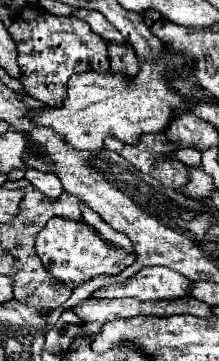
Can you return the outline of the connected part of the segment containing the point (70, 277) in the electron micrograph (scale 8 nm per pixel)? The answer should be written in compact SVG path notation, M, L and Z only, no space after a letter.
M55 216L45 224L45 228L35 238L35 250L47 272L51 272L55 280L71 288L77 288L83 282L89 282L91 278L101 274L115 276L135 260L135 254L127 254L121 246L105 240L85 220L63 220L61 216Z

